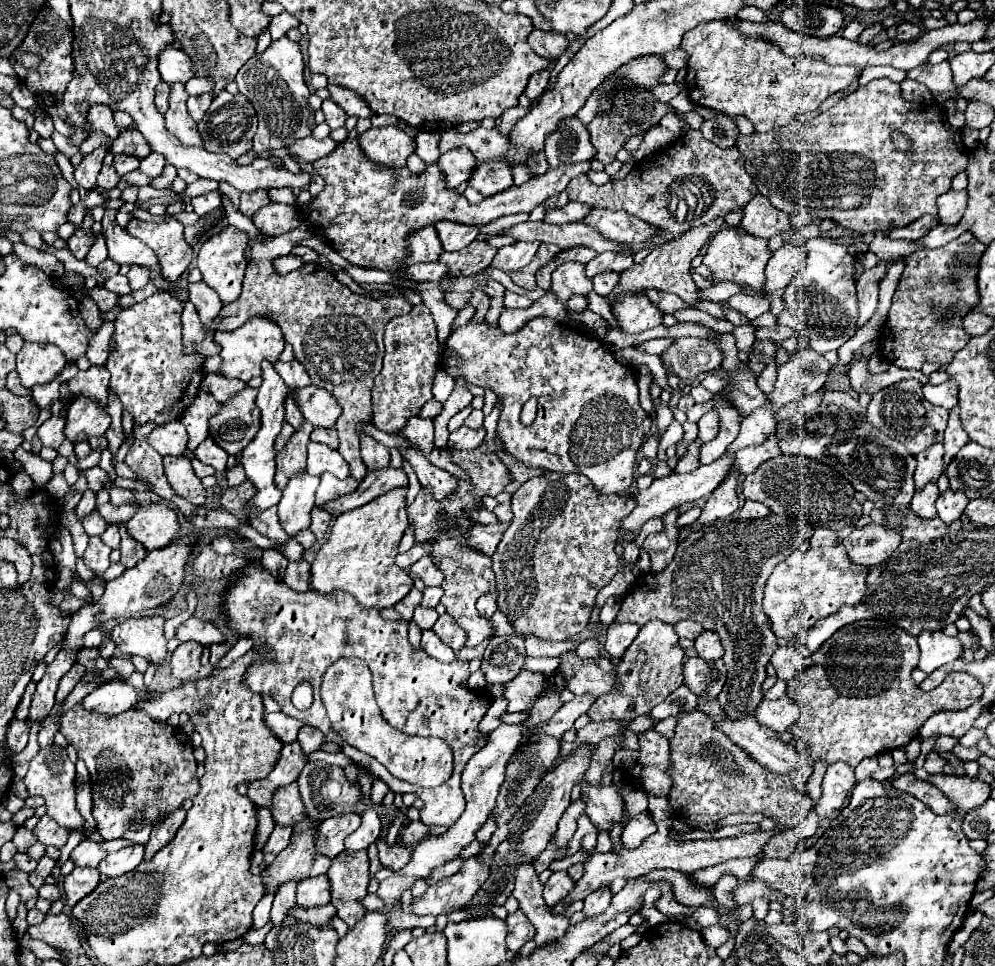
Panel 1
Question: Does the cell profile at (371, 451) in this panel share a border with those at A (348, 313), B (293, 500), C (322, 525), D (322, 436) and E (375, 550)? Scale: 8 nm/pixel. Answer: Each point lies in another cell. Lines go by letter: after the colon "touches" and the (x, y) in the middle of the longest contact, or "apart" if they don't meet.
A: touches (361, 454)
B: apart
C: apart
D: apart
E: apart

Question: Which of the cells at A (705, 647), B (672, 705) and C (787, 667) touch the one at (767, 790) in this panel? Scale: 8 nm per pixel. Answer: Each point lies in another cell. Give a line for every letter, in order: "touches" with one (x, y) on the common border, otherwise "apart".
A: apart
B: touches (687, 711)
C: apart

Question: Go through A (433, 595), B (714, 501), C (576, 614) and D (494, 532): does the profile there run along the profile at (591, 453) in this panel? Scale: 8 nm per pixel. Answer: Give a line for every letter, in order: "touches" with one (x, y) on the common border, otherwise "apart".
A: apart
B: apart
C: touches (587, 479)
D: apart

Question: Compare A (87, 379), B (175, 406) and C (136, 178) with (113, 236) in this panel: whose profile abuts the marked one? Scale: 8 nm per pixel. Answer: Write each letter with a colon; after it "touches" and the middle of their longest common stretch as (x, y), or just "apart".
A: apart
B: touches (168, 292)
C: apart

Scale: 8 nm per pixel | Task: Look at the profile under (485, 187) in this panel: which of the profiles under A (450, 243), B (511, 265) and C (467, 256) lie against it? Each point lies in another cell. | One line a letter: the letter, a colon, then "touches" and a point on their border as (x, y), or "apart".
A: apart
B: apart
C: apart

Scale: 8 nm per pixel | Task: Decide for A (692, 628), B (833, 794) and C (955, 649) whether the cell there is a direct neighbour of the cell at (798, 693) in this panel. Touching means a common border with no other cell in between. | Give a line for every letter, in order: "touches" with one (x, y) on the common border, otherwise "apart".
A: apart
B: touches (843, 763)
C: touches (919, 651)

